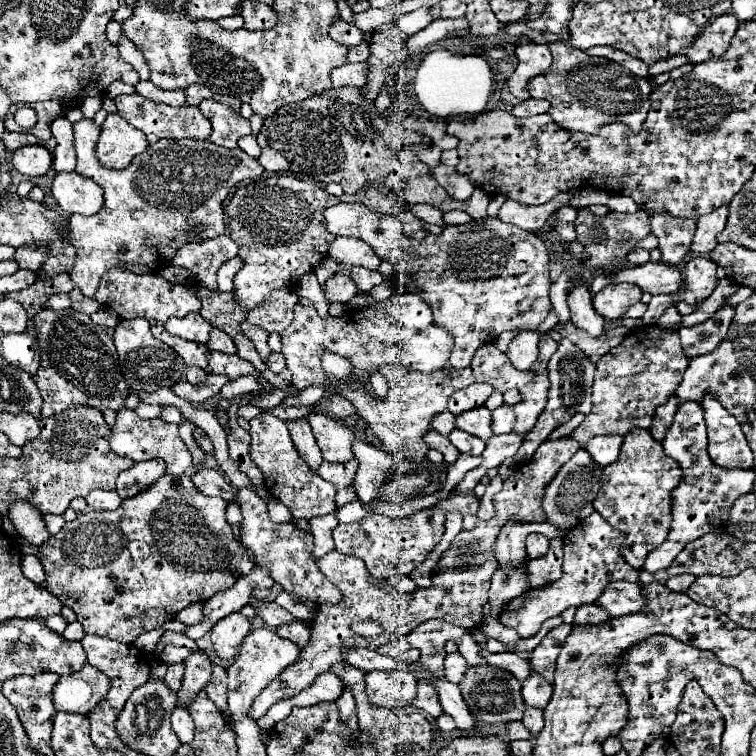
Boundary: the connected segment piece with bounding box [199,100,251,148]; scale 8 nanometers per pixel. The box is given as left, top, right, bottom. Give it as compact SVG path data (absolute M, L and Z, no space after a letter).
M203 100L199 104L199 110L201 110L203 116L207 116L207 120L213 126L213 132L209 136L209 142L223 144L225 148L237 148L237 140L241 136L251 134L249 120L233 114L231 108L223 106L219 102Z

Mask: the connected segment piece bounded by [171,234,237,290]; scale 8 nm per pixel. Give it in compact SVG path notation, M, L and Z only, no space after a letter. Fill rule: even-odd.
M223 234L213 240L181 246L173 256L171 264L187 268L201 284L207 284L211 290L215 290L217 288L215 274L219 266L235 256L237 256L237 244Z

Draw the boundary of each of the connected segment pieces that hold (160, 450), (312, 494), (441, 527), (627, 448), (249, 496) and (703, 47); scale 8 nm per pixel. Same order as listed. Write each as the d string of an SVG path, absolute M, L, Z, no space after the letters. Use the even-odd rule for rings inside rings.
M121 408L117 412L117 422L115 422L115 426L111 428L111 434L109 434L109 444L111 444L111 450L117 456L127 456L133 462L163 458L167 462L166 474L173 474L173 476L181 476L191 466L191 452L187 450L187 446L179 438L179 432L177 432L175 424L169 424L161 418L143 420L129 408Z
M263 412L261 416L251 420L251 446L249 456L257 464L257 468L265 476L265 488L281 500L295 518L315 518L323 514L335 512L335 488L323 480L317 472L313 472L301 454L295 450L289 430L283 420L275 418L271 412Z
M451 490L445 500L439 500L433 508L419 510L407 518L391 518L385 514L367 514L363 520L355 524L337 524L333 530L335 550L341 554L357 556L365 562L369 574L373 578L387 580L397 574L409 574L419 564L425 562L427 554L439 544L439 540L445 534L445 514L447 512L461 512L465 514L477 514L479 512L479 496L475 492L455 492Z
M631 430L623 438L619 460L603 468L601 490L593 506L613 528L625 534L621 554L637 570L641 570L647 554L665 542L671 530L671 492L679 482L679 464L663 454L663 446L651 438L649 430Z
M251 488L239 490L237 504L243 514L241 542L253 550L257 564L269 566L275 582L279 582L289 594L297 594L311 602L339 602L341 600L339 590L321 574L321 570L315 564L315 558L311 556L313 536L309 532L301 532L291 524L271 522L267 514L267 504Z
M723 14L715 18L699 32L699 38L695 38L695 42L685 50L685 56L693 64L705 62L715 56L723 56L731 46L737 28L739 28L739 20L733 14Z

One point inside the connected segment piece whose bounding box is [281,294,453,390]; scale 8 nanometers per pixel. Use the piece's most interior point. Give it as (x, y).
(400, 330)

